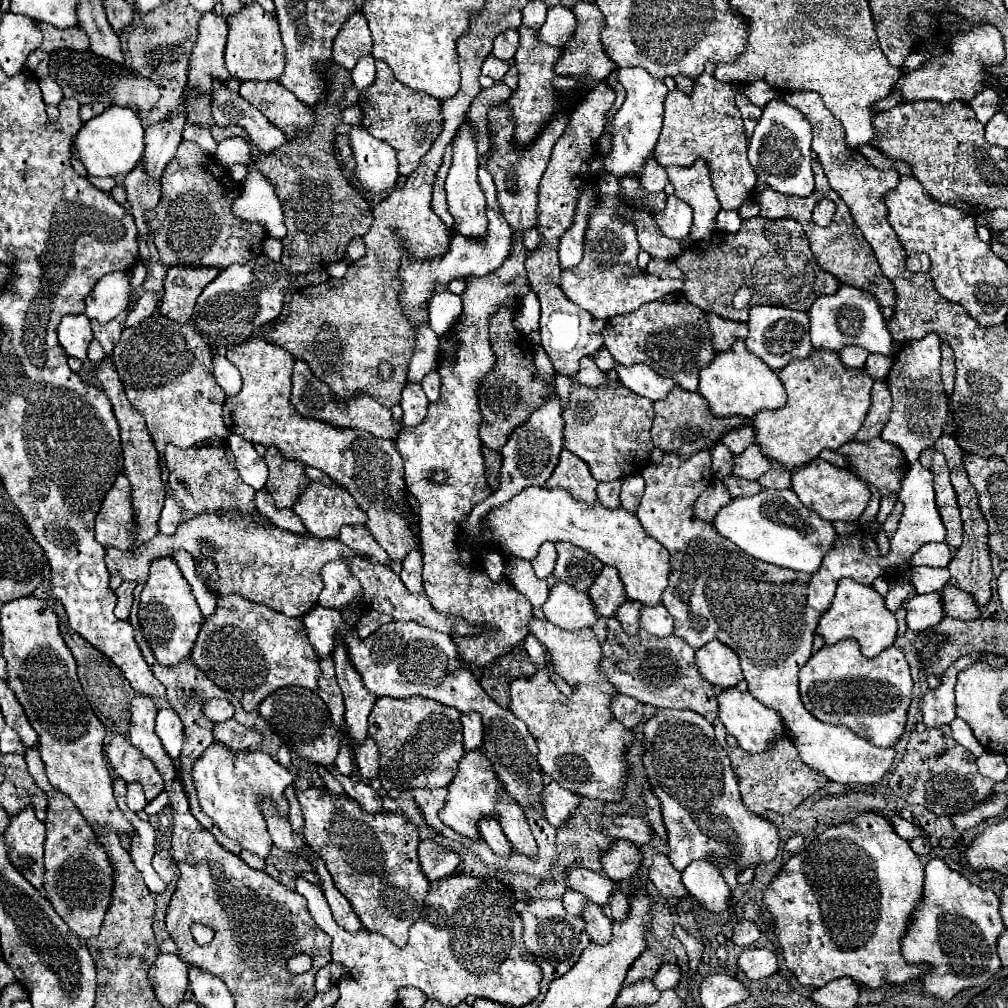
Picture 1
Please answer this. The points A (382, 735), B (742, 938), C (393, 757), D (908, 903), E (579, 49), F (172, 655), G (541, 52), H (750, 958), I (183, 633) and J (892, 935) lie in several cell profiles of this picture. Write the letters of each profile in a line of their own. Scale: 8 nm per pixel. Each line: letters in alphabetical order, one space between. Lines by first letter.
A C
B
D J
E
F I
G
H

